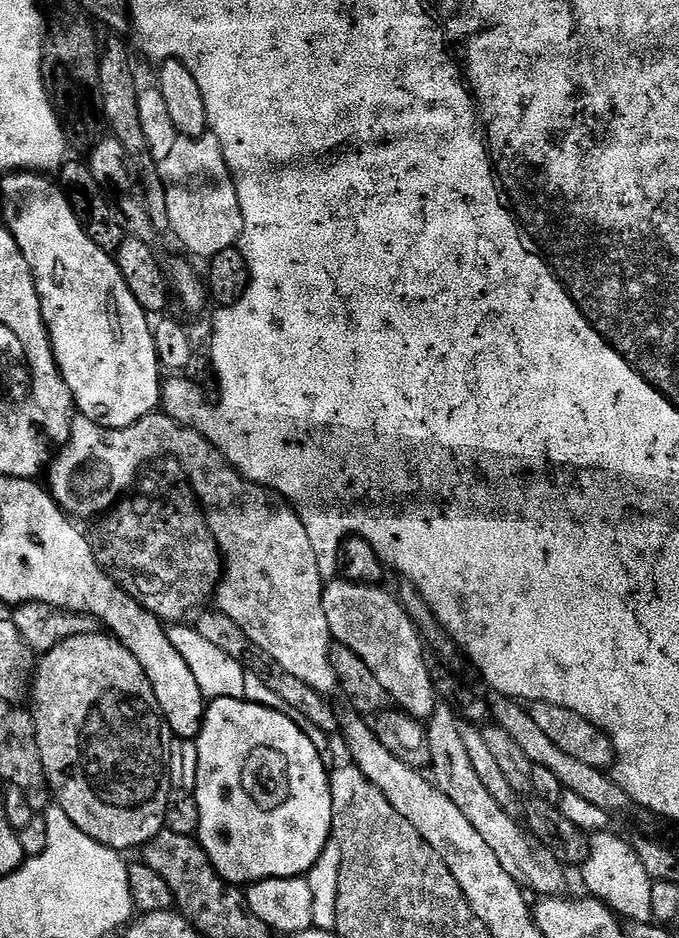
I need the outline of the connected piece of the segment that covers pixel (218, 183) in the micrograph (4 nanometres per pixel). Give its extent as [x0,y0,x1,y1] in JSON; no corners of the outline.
[158,134,244,258]

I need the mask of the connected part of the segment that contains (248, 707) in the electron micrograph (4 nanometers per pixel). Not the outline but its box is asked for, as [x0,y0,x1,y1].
[194,697,332,886]

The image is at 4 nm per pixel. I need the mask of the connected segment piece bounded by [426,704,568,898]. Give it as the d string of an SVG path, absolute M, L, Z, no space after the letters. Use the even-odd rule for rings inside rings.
M445 704L437 705L433 715L427 721L432 760L430 772L436 787L443 790L446 798L450 798L450 802L454 802L454 806L458 806L462 814L466 814L470 826L474 826L474 830L482 834L486 846L490 846L490 850L494 850L494 855L498 857L498 862L502 862L502 870L506 870L506 874L513 876L517 884L527 886L529 889L532 887L540 898L564 896L567 893L568 876L564 873L565 865L559 855L531 835L527 827L521 821L519 824L519 819L507 813L494 800L493 794L482 786L482 778L478 776L474 764L471 763L458 726L456 714Z

